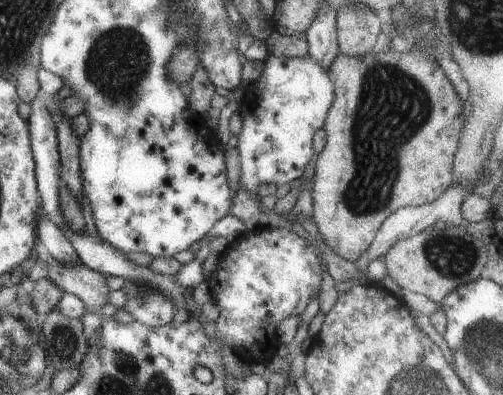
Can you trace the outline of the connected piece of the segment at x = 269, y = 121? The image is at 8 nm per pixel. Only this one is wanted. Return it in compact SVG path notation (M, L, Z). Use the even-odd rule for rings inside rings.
M271 53L265 58L258 80L243 88L243 103L238 110L241 129L237 135L236 148L240 164L239 185L244 190L256 194L259 184L280 186L303 176L304 167L315 157L312 139L314 133L324 124L328 109L334 100L334 91L332 76L316 59L310 58L310 55L280 57Z

